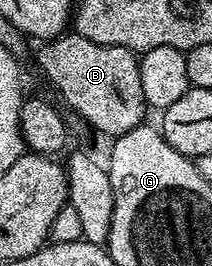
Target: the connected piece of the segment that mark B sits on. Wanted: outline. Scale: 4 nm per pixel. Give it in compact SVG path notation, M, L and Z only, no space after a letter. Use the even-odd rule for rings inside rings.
M65 32L41 46L44 47L36 54L41 72L60 93L67 109L84 119L93 131L119 136L145 121L140 59L133 51L121 46L94 44L94 40L86 40L86 36L75 32Z

